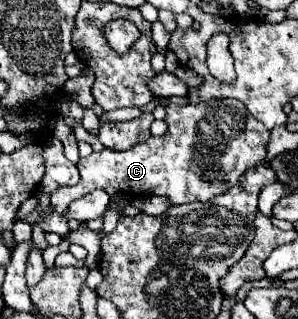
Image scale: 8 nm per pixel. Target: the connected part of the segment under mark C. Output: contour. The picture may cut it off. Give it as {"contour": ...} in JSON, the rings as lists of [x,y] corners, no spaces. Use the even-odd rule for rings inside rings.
{"contour":[[[217,99],[199,105],[167,105],[169,131],[163,137],[151,137],[141,145],[133,145],[127,151],[91,153],[79,159],[77,169],[81,179],[73,187],[59,187],[51,193],[53,211],[41,217],[39,227],[43,231],[67,233],[65,211],[71,201],[91,193],[93,189],[105,189],[109,195],[117,191],[139,197],[143,195],[165,195],[171,203],[193,203],[209,201],[233,187],[237,179],[249,169],[263,161],[265,145],[269,141],[269,129],[249,115],[247,107],[237,99]]]}

